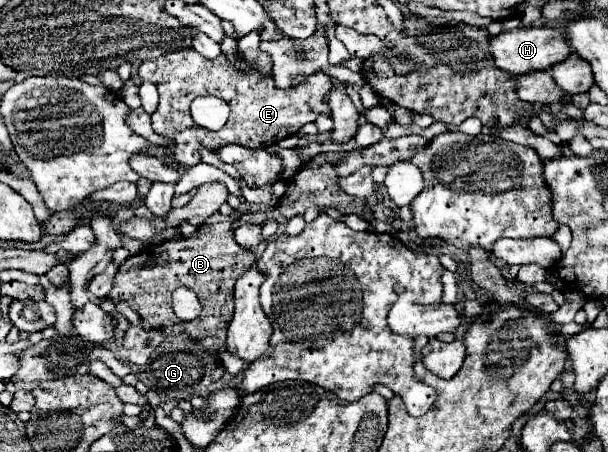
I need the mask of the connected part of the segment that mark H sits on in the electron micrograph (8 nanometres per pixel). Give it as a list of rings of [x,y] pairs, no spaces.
[[[518,27],[512,31],[502,31],[490,39],[490,55],[496,65],[512,75],[522,75],[528,71],[542,71],[570,55],[570,45],[558,29],[552,27]]]

